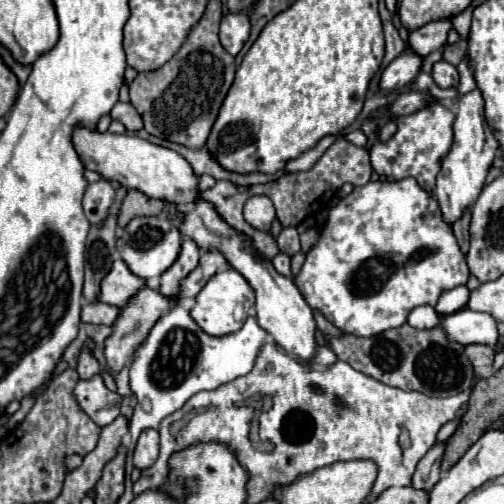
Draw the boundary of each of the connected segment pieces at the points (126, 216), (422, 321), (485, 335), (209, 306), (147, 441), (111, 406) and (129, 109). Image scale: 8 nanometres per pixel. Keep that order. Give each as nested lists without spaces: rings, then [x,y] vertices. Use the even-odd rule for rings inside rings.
[[[130,189],[122,201],[120,213],[118,213],[118,225],[126,227],[134,217],[148,217],[148,215],[160,215],[162,213],[162,201],[150,199],[144,193]]]
[[[424,305],[424,307],[418,307],[410,313],[408,317],[408,323],[416,329],[432,329],[440,323],[440,315],[434,311],[434,307],[430,305]]]
[[[468,307],[442,317],[442,327],[448,339],[458,341],[462,345],[482,343],[496,347],[498,341],[498,321],[490,317],[490,313],[472,311]]]
[[[226,269],[226,271],[218,271],[206,285],[204,289],[196,295],[196,305],[192,307],[192,317],[194,321],[208,333],[214,337],[222,337],[228,333],[238,331],[246,317],[250,315],[254,307],[254,289],[250,287],[250,283],[236,271],[236,269]]]
[[[148,429],[140,435],[136,451],[134,451],[134,465],[138,469],[148,469],[150,465],[154,465],[158,457],[158,431]]]
[[[96,375],[90,381],[78,381],[74,395],[80,407],[100,427],[110,425],[120,415],[122,397],[118,391],[110,391],[100,375]]]
[[[116,103],[114,105],[114,109],[110,111],[110,115],[112,115],[112,119],[118,119],[120,123],[124,123],[124,127],[128,129],[128,131],[138,131],[138,129],[142,129],[142,119],[140,119],[140,115],[138,115],[138,111],[130,105],[130,103]]]

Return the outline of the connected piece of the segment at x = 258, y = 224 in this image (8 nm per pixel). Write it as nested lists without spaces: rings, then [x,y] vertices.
[[[254,195],[244,205],[244,219],[264,233],[270,233],[272,221],[274,221],[274,205],[266,195]]]

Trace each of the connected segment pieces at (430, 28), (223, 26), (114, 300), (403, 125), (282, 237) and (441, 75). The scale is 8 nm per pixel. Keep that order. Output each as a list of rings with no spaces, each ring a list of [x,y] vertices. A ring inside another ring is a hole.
[[[448,19],[426,23],[408,35],[408,47],[418,53],[420,57],[426,57],[428,53],[442,49],[446,45],[446,35],[452,29],[452,23]]]
[[[228,13],[220,23],[220,43],[230,55],[238,55],[250,37],[248,13]]]
[[[116,259],[110,273],[102,281],[100,301],[122,307],[126,301],[130,301],[130,297],[134,297],[134,293],[138,293],[138,289],[144,289],[146,285],[146,279],[136,277],[122,259]]]
[[[432,103],[426,109],[420,109],[412,115],[398,117],[398,131],[394,133],[394,137],[390,137],[388,143],[374,143],[370,147],[370,161],[374,171],[382,177],[392,177],[396,181],[404,177],[414,177],[420,189],[432,193],[442,159],[452,147],[454,119],[456,115],[440,103]]]
[[[294,227],[282,229],[280,235],[278,235],[278,239],[276,239],[276,243],[278,243],[278,249],[282,253],[286,253],[288,257],[292,257],[294,253],[300,251],[300,239],[298,239],[298,231]]]
[[[438,61],[432,67],[432,79],[438,87],[456,87],[458,85],[458,71],[454,65],[446,61]]]

